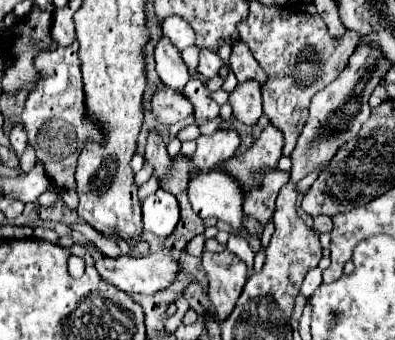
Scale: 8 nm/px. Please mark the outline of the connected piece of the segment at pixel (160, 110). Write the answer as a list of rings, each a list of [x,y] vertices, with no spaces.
[[[162,88],[152,98],[152,114],[160,124],[170,126],[190,116],[192,104],[184,94],[178,94],[176,90],[170,88]]]

